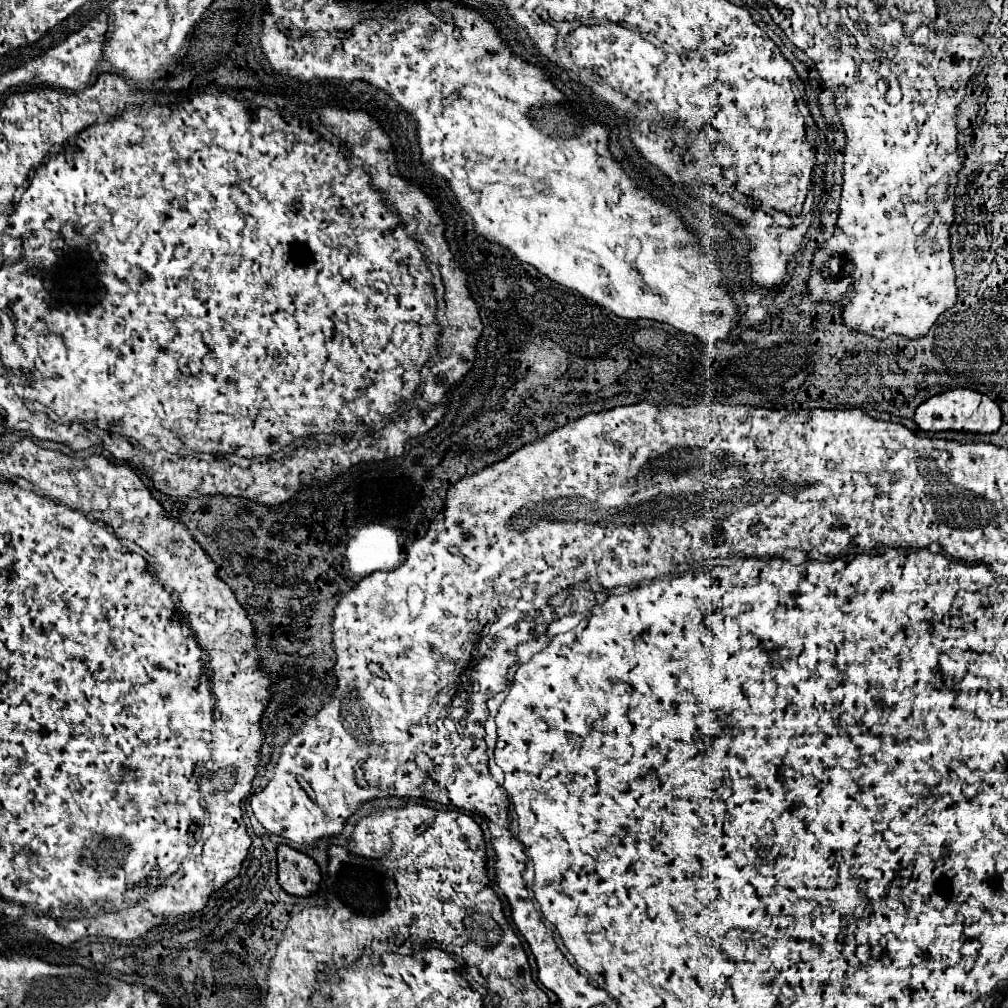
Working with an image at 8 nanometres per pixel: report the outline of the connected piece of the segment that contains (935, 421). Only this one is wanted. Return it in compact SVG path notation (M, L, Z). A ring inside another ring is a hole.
M956 388L938 396L932 396L924 404L918 406L916 424L924 432L968 432L968 434L994 434L1002 426L1002 412L994 400L988 396L976 392L976 390L966 390L966 388Z

